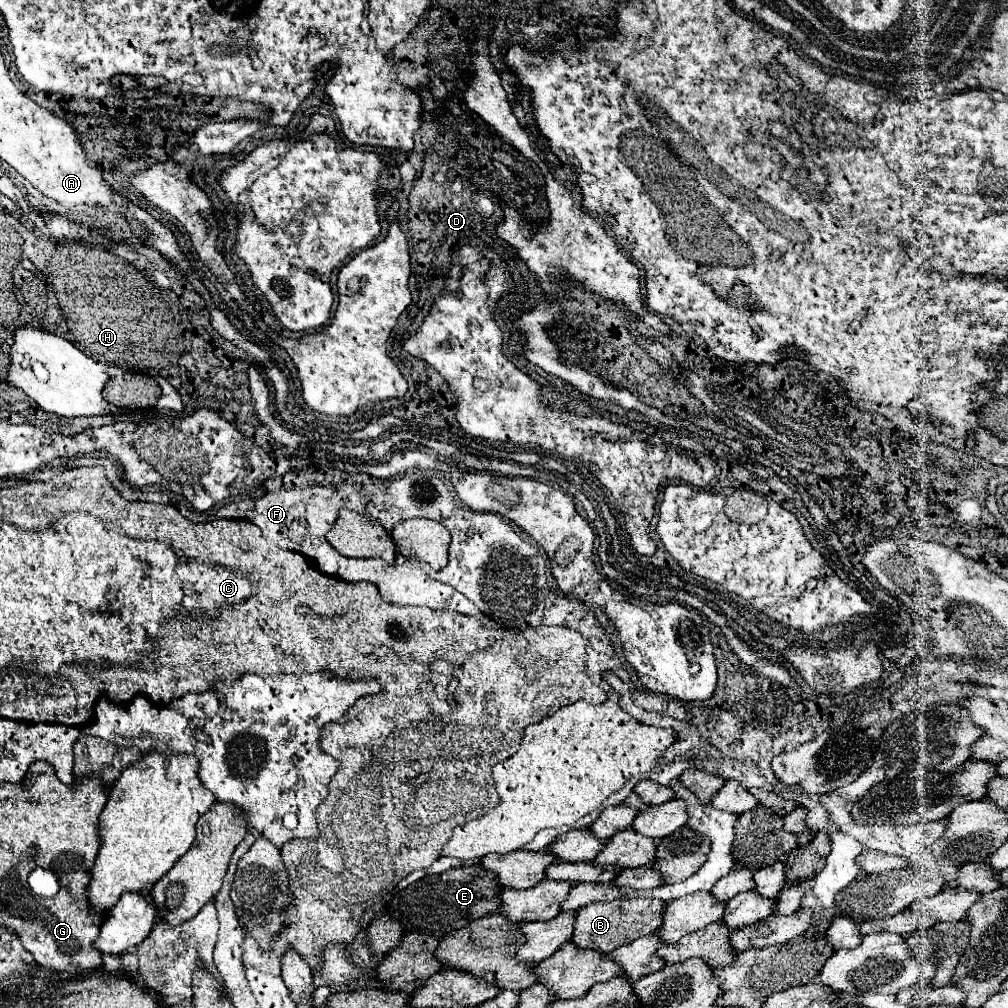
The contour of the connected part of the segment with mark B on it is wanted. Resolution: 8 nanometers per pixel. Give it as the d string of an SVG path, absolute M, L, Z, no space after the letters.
M598 902L576 912L572 942L580 948L594 948L602 954L608 954L622 944L628 944L640 936L652 934L658 926L662 926L662 914L654 914L652 910L650 912L622 912L622 906L616 902Z

